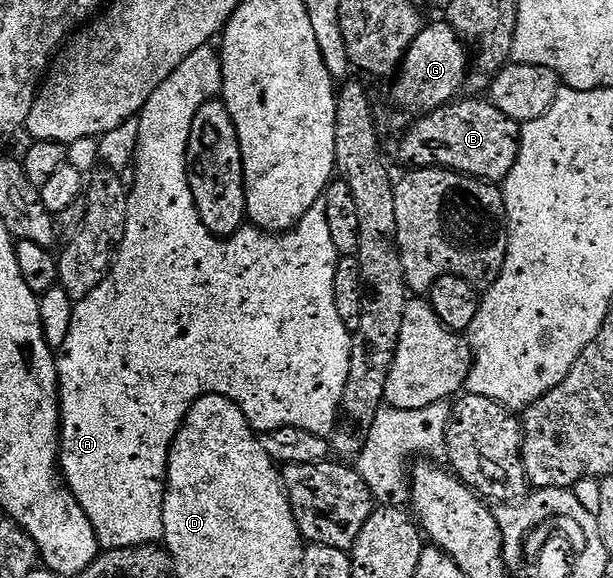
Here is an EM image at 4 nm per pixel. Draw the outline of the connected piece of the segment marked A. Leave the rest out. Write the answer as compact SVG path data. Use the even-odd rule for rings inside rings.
M139 118L143 122L152 122L152 126L148 126L148 130L144 130L144 138L141 138L138 134L135 137L136 152L134 157L134 169L136 168L136 179L133 180L131 186L131 193L128 195L128 215L126 216L126 228L124 229L124 238L121 240L120 245L113 257L112 268L108 271L108 274L102 280L102 284L98 284L98 288L94 288L94 292L90 292L84 298L79 299L75 303L72 311L72 327L70 332L66 332L66 340L58 347L58 357L56 360L56 375L60 381L58 387L58 421L60 423L60 460L59 468L60 473L64 479L65 486L68 487L68 491L73 494L78 500L78 504L82 508L82 512L86 512L86 516L90 520L90 524L94 528L97 540L102 543L104 550L121 550L122 548L134 548L137 544L141 546L151 546L153 544L163 543L164 540L164 496L166 493L166 483L168 481L168 453L172 447L172 441L178 436L181 426L184 424L184 417L190 412L190 408L195 404L198 398L201 398L203 394L217 394L223 398L229 398L234 405L239 406L240 411L246 416L246 420L251 424L252 429L255 430L258 426L277 426L278 429L296 428L304 429L308 433L314 433L316 435L328 436L335 426L338 426L338 419L341 417L342 412L334 412L334 406L342 406L344 401L344 389L346 388L346 380L350 376L350 364L352 363L352 334L350 333L350 326L344 323L344 318L340 315L341 303L336 297L336 276L338 273L338 267L336 267L336 261L341 261L342 256L334 248L334 240L330 236L330 220L326 220L326 204L323 200L315 202L314 205L306 212L306 216L302 216L302 220L297 222L295 227L287 232L269 232L259 229L251 224L245 224L236 231L235 234L228 237L220 237L211 234L206 228L206 224L202 224L202 220L198 216L198 208L194 204L194 196L190 192L190 184L188 183L188 147L184 144L184 130L180 130L180 118L176 118L176 122L168 122L168 118L164 118L164 122L160 122L160 118ZM156 122L160 122L160 126L172 126L172 130L160 130L160 126L156 126ZM222 266L238 266L238 280L242 278L242 310L238 306L238 320L230 320L232 322L232 328L230 330L220 330L224 336L222 340L226 342L228 346L228 352L230 350L236 350L240 352L240 356L244 358L242 366L244 366L244 374L124 374L124 368L140 368L138 366L138 352L150 352L148 350L148 344L172 344L172 336L166 340L166 328L172 328L172 298L178 298L178 294L184 294L188 296L188 290L192 290L192 280L204 280L204 268L222 268Z

